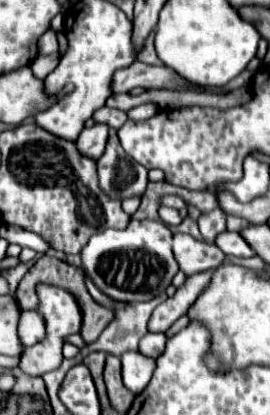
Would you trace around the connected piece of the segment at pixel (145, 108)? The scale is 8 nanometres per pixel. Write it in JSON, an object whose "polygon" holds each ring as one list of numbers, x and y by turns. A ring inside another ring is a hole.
{"polygon":[[143,104,143,106,135,106,135,108,131,108,127,114,129,114,131,120,147,120,147,118,155,116,157,110,159,110,157,104]]}

